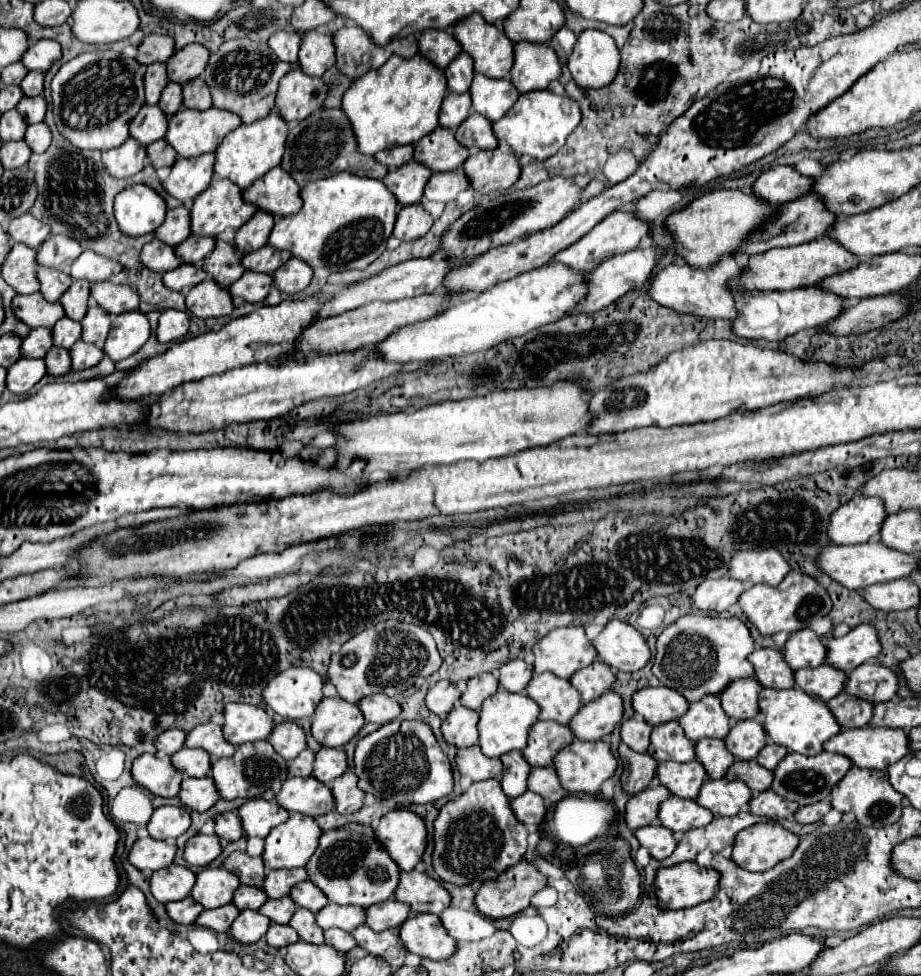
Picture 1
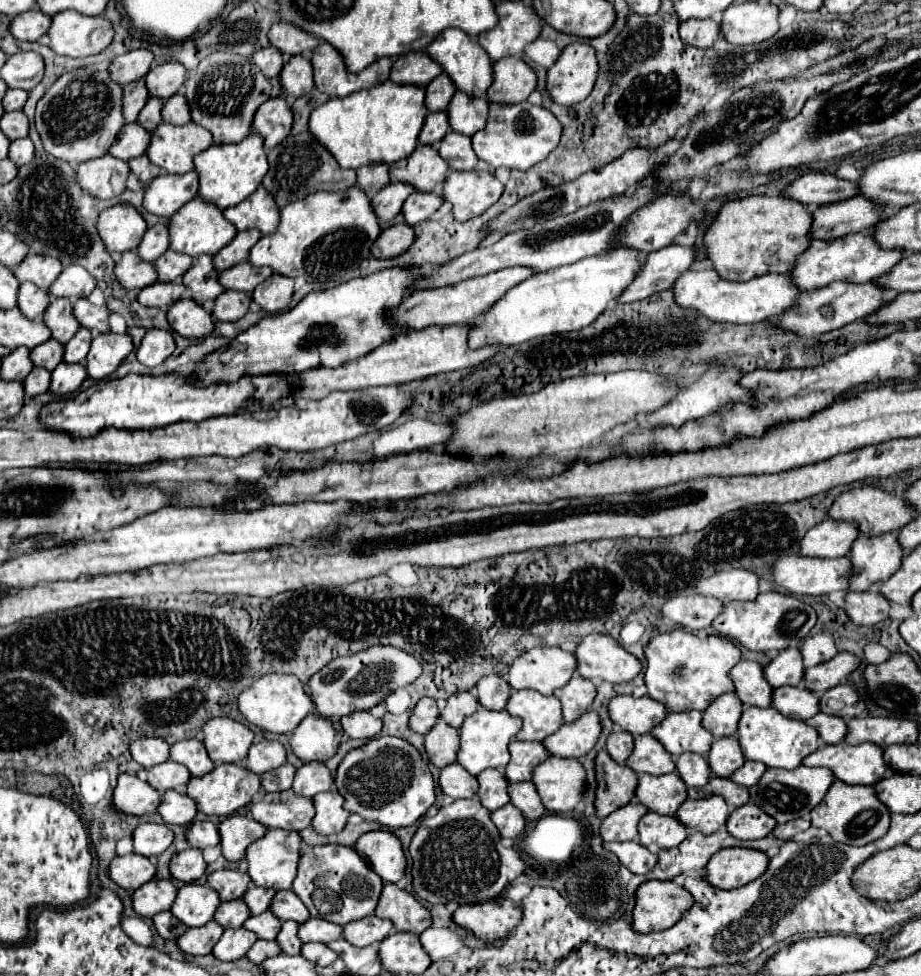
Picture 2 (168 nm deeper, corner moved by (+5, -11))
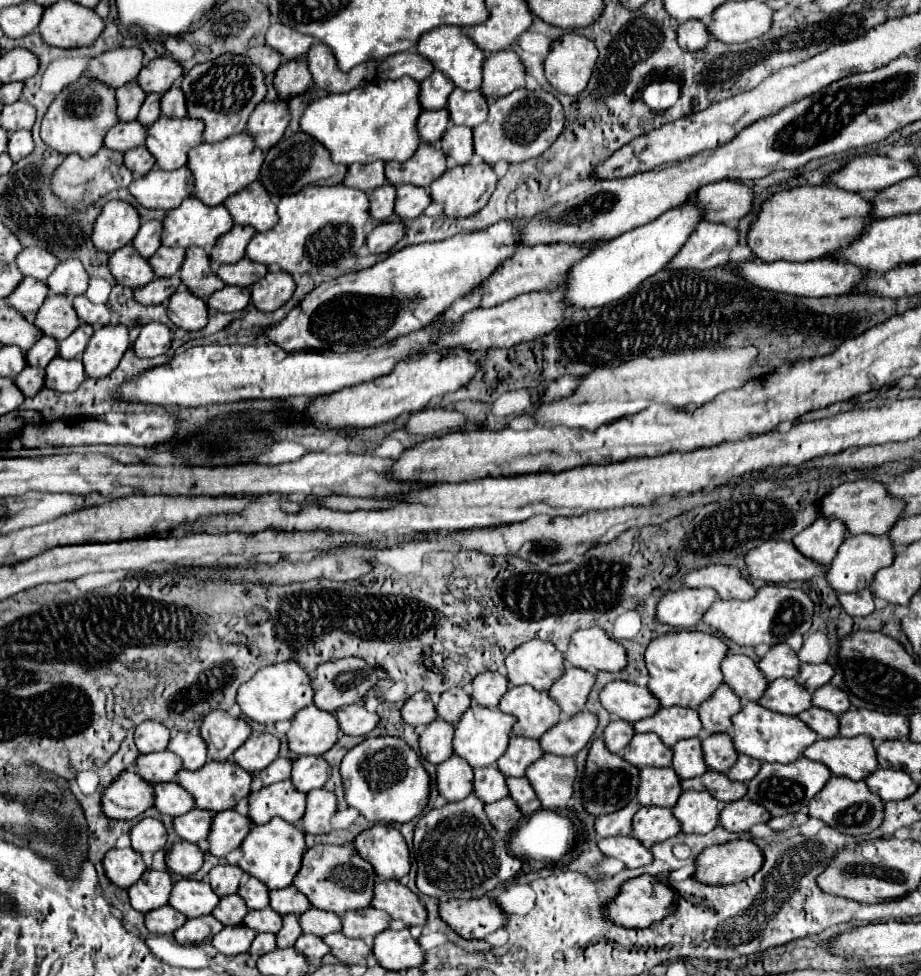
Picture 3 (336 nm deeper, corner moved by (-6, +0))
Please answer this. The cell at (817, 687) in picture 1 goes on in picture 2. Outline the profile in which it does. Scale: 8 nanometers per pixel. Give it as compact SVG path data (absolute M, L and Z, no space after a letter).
M779 687L773 689L771 707L775 707L785 717L805 721L819 713L819 699L805 687Z

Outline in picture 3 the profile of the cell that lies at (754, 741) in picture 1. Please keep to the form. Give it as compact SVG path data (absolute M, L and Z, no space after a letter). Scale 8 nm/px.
M710 734L702 740L702 750L708 768L716 772L728 772L738 760L738 752L732 746L730 734Z

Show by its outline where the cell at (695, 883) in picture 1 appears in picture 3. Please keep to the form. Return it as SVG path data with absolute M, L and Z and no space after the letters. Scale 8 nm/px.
M650 874L624 882L622 892L606 908L606 916L612 922L626 928L648 928L674 912L676 912L676 892L666 880L658 880L656 876L650 876Z

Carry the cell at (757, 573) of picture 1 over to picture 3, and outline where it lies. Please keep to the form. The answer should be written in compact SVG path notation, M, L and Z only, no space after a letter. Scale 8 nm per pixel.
M708 566L696 572L690 572L684 578L684 586L688 588L714 588L722 600L726 598L754 598L756 586L738 570L736 566Z

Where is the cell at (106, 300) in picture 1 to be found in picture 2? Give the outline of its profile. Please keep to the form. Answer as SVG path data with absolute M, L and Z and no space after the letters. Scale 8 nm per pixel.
M77 299L73 303L73 315L81 327L87 327L95 335L109 331L109 309L105 305L95 307L87 299Z

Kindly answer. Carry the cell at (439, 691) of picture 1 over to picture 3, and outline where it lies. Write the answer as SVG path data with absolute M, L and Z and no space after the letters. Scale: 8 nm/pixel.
M416 692L402 708L402 718L414 728L428 726L436 720L436 704L430 700L428 692Z

